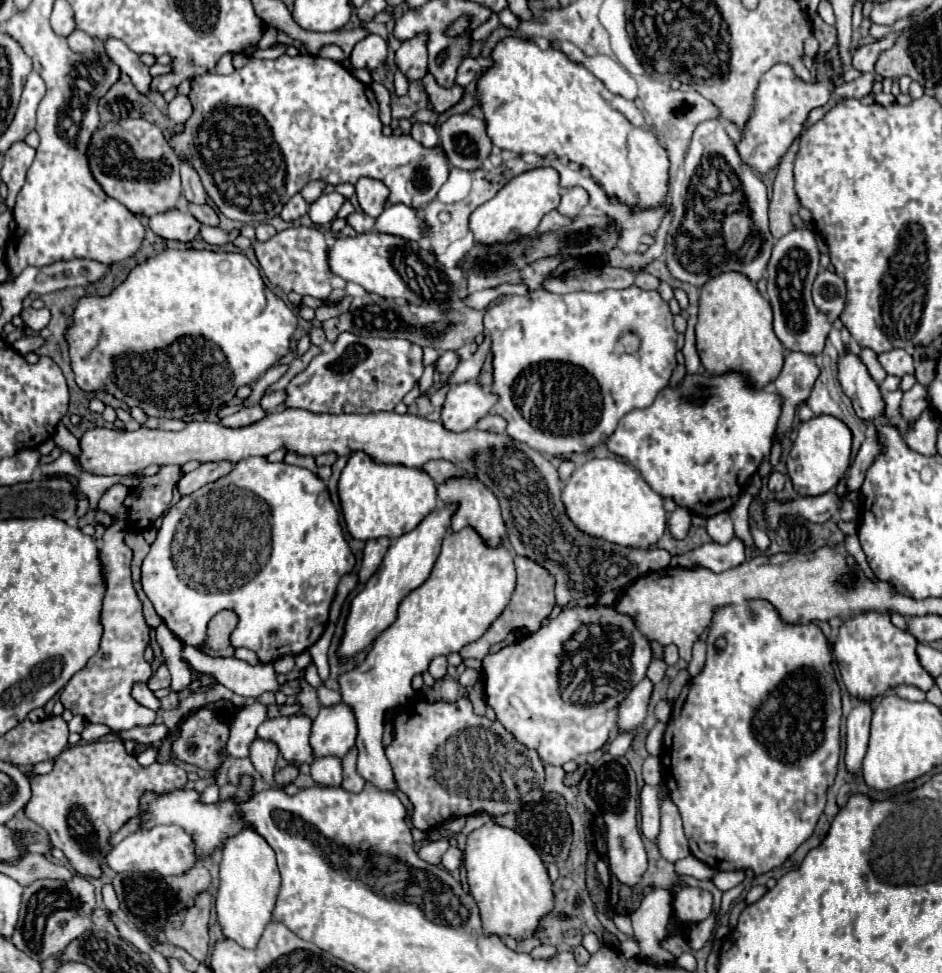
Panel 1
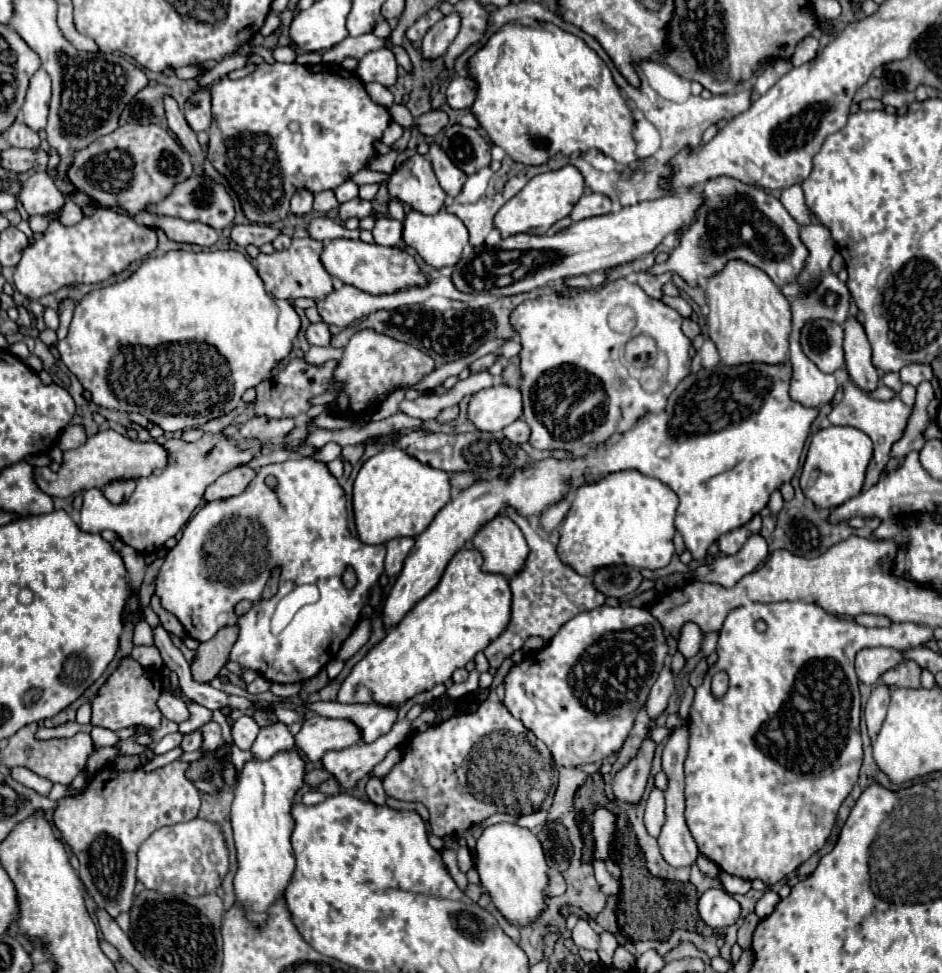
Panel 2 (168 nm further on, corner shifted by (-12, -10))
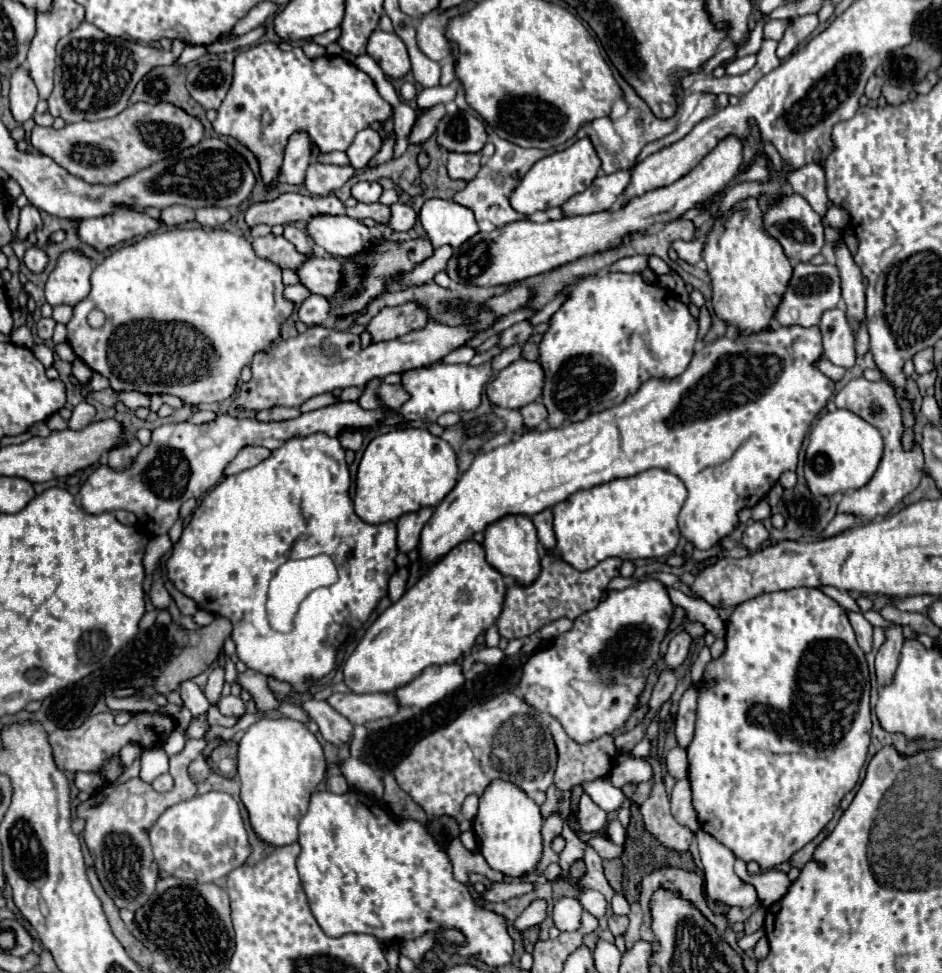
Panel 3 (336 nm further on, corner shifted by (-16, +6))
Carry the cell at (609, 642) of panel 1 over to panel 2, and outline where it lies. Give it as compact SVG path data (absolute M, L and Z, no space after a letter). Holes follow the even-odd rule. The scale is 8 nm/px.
M598 606L568 620L542 650L510 668L504 678L504 706L548 746L556 766L576 768L580 764L602 762L606 756L616 754L628 738L634 718L664 666L666 652L664 632L646 608Z

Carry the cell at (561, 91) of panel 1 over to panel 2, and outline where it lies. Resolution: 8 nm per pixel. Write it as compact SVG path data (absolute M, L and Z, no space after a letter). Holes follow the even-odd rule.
M506 24L504 28L500 28L496 34L492 34L492 36L488 38L488 42L486 42L486 46L484 46L482 50L478 50L478 52L470 58L470 62L468 62L468 72L470 72L472 78L478 80L478 94L476 94L476 100L474 100L474 104L472 104L472 112L474 112L474 116L478 118L480 126L484 128L484 132L488 134L490 142L496 144L496 146L500 146L502 150L506 150L506 154L508 154L512 160L522 162L522 164L528 164L528 166L538 166L538 164L548 162L548 160L554 158L554 156L570 156L570 154L574 154L574 152L586 154L586 152L590 152L590 150L598 150L598 152L602 152L604 156L612 158L616 164L620 164L620 166L624 166L624 168L632 168L632 170L634 170L634 168L640 166L642 160L636 156L636 140L634 140L634 136L632 136L634 124L636 124L634 114L632 114L632 110L630 110L626 98L620 94L616 82L612 80L612 74L610 74L608 66L600 60L600 56L598 56L592 48L588 48L588 46L584 44L582 38L578 38L578 36L570 34L570 32L564 32L564 30L560 30L558 26L554 26L554 24L542 24L542 28L528 28L528 26L520 26L520 24Z

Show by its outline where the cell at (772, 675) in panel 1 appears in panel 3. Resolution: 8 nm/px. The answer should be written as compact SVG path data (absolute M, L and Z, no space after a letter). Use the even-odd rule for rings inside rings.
M794 588L794 590L760 594L752 600L738 604L730 620L726 622L726 650L718 660L712 660L708 664L704 676L708 680L712 678L716 684L712 688L700 690L694 740L688 746L688 760L690 760L688 772L690 772L690 786L692 786L692 802L698 812L700 826L704 832L712 834L724 846L728 846L736 854L736 858L742 858L744 862L754 860L760 864L762 870L770 870L786 862L794 852L798 852L802 846L814 840L818 832L832 820L844 794L850 792L858 782L860 768L864 766L864 760L868 754L872 728L870 674L868 674L865 653L856 644L854 630L848 624L846 610L842 606L838 606L832 598L824 596L818 588Z

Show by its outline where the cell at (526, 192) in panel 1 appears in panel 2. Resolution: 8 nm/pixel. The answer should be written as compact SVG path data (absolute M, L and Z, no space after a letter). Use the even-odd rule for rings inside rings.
M564 166L560 170L538 174L498 210L498 214L494 216L494 226L500 230L502 238L522 232L542 236L552 224L556 224L558 220L566 218L572 212L582 192L584 192L584 178L574 166Z

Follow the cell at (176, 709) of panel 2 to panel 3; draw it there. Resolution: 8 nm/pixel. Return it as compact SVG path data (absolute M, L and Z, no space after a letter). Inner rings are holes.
M188 680L188 682L184 682L184 684L180 686L180 694L182 694L184 706L186 706L194 716L206 714L208 708L212 706L212 704L208 702L208 698L204 696L204 692L202 692L192 680Z

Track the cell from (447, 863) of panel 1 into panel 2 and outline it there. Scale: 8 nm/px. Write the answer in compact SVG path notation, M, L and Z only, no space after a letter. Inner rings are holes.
M468 846L460 848L460 850L458 850L458 866L460 866L460 870L462 870L462 872L468 872L468 868L470 868L472 864L474 864L474 860L472 860L470 848L468 848Z

